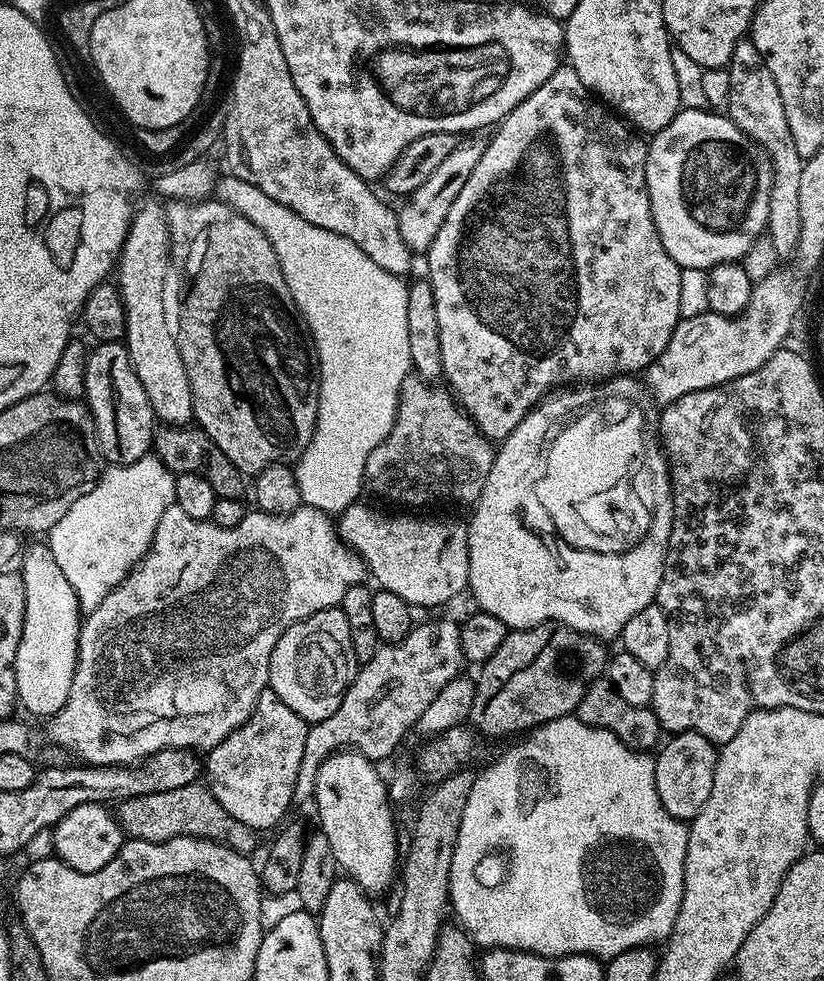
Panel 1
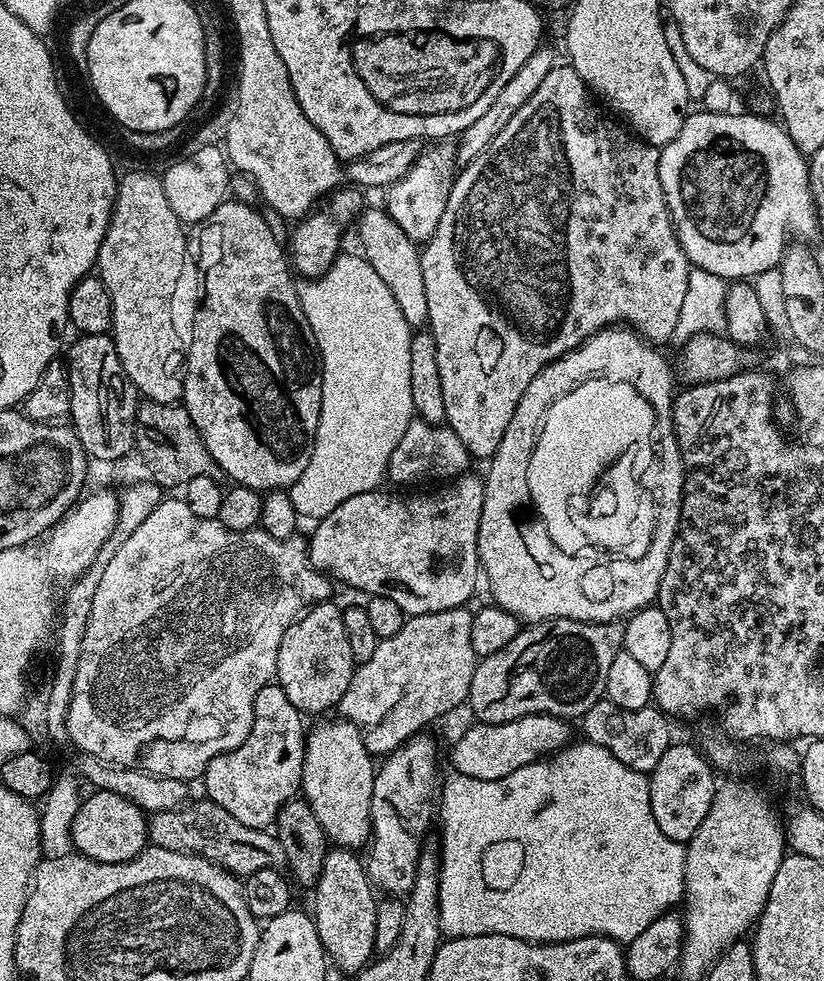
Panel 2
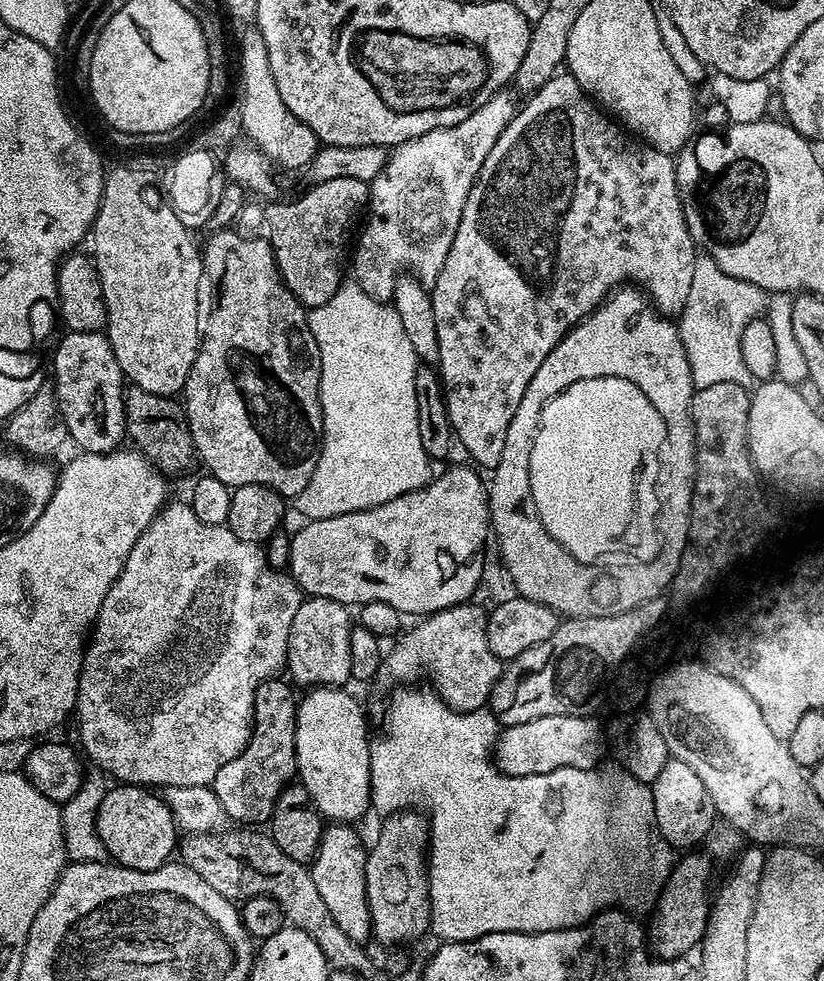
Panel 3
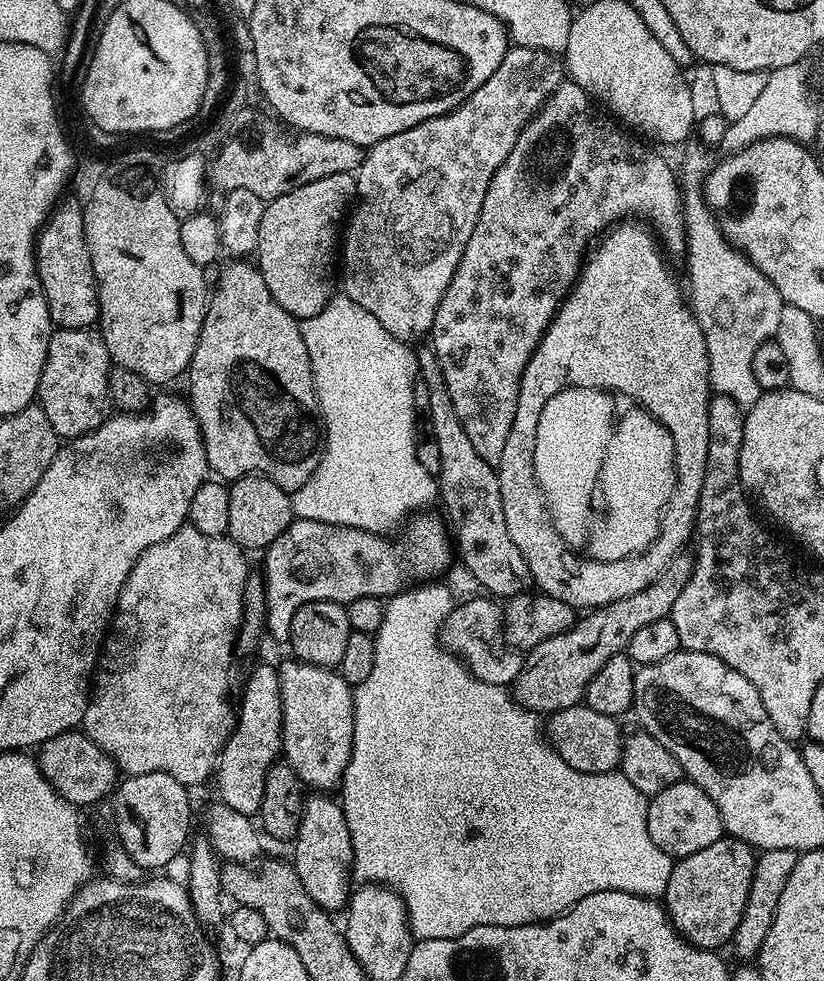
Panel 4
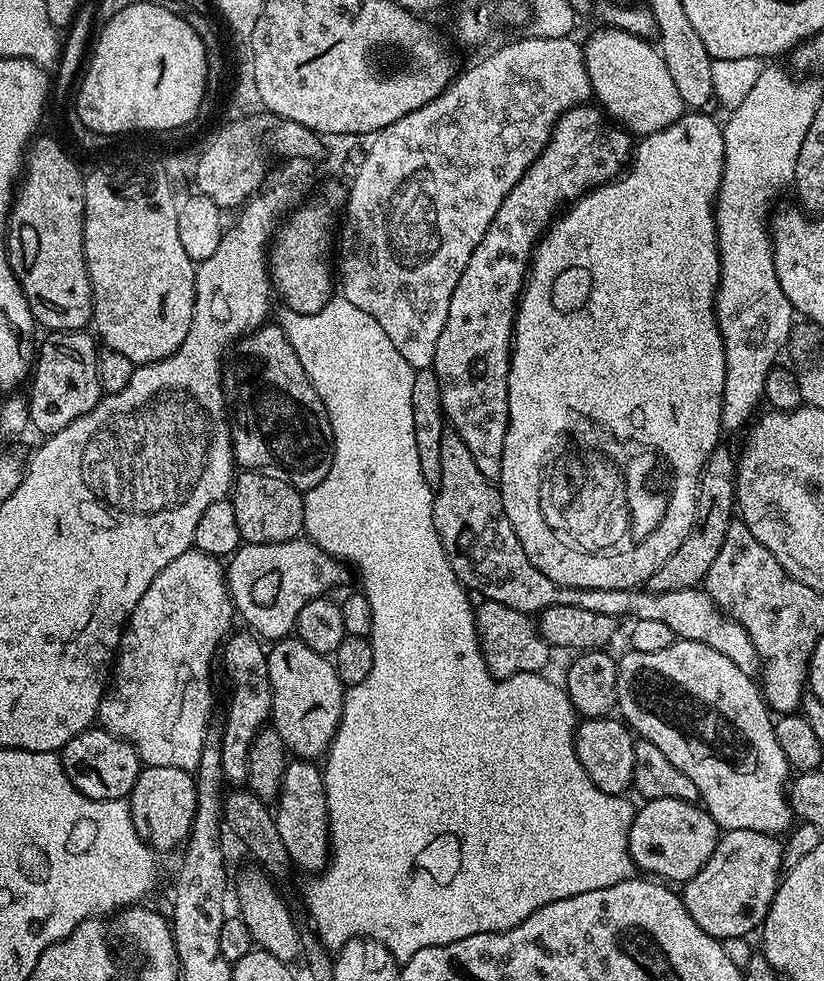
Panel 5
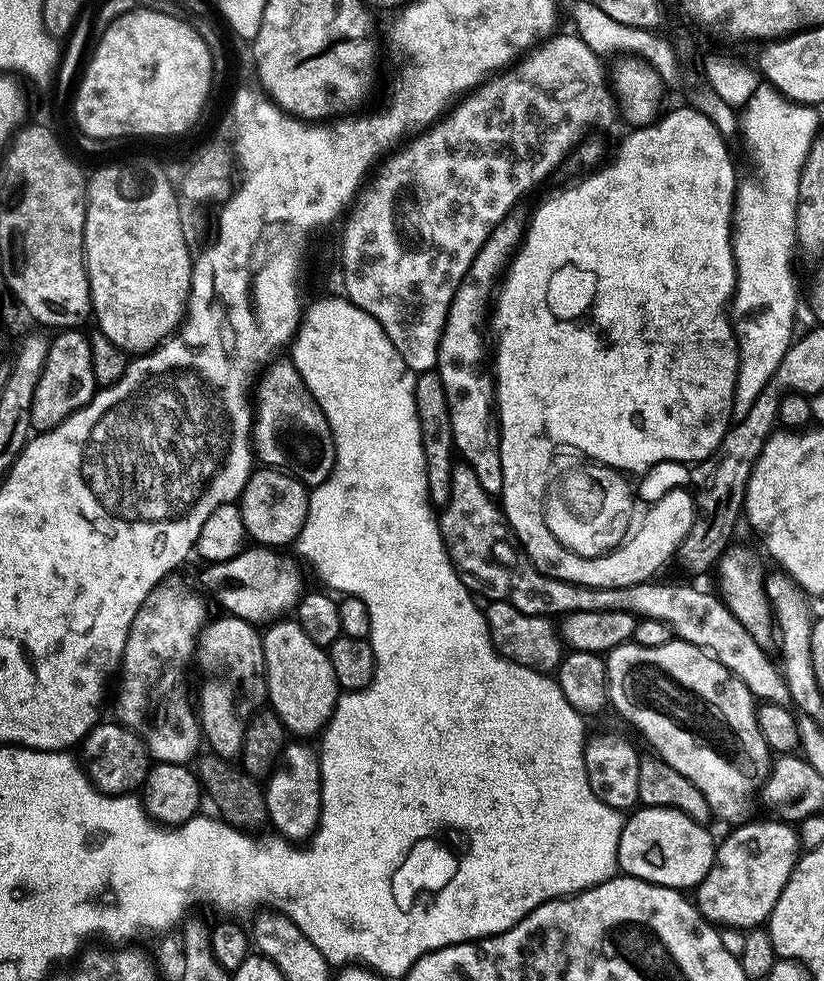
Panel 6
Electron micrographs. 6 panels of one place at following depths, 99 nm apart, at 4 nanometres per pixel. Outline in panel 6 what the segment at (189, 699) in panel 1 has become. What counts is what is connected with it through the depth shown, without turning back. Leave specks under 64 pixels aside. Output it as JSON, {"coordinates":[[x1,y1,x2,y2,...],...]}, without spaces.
{"coordinates":[[161,586,152,591,146,602,142,602,138,614,134,614,130,634,126,638,122,671,118,676,120,697,116,700,116,712,120,715,117,716,119,723,143,738,148,755,153,761,162,764,188,764,201,751,202,733,193,705,190,700,188,704,186,697,176,696,176,687,184,680,184,667,193,659,196,637,206,623,206,615,204,616,202,601,194,596,183,596,178,589,168,587]]}

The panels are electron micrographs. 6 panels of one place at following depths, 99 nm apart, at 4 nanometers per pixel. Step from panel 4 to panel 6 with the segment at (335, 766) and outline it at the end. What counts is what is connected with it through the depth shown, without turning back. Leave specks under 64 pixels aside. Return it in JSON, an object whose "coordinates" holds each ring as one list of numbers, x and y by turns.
{"coordinates":[[280,618,269,623,268,629,263,629,262,639,264,642,264,669,268,672,268,695,267,703,273,712,278,714,285,729,292,732,296,738,312,738,323,729,332,711,336,708,336,702,342,695,340,684,334,678,334,666,330,666,330,658,325,649,318,647,302,630,302,626,294,618]]}

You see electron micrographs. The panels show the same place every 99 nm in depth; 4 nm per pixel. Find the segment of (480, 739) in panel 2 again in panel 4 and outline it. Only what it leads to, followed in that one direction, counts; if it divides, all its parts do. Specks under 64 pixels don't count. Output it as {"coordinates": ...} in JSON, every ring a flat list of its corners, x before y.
{"coordinates":[[581,702,551,713,547,720,546,739,562,758,562,762,586,774,615,772,619,769,624,741,621,725,616,725,619,724,617,717,600,714]]}

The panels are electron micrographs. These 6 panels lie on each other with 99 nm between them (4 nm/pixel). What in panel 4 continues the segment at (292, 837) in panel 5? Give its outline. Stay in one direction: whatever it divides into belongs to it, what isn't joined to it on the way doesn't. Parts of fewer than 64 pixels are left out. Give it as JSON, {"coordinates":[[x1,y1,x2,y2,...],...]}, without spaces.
{"coordinates":[[312,794,304,801,302,818,294,837,296,849,290,857,302,886,306,886,306,894,314,898,319,908,329,914,343,909,350,899,348,880,352,875,352,843,350,830,346,826,346,814,342,810,339,799,332,800,328,794]]}

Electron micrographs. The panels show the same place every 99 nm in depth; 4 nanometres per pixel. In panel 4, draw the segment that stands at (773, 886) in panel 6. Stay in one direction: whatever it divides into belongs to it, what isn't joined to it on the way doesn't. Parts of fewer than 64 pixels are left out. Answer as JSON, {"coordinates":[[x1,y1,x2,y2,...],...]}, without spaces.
{"coordinates":[[725,834,706,850,681,856,673,863,662,903,672,927,688,943,695,948,720,950,731,941,746,906,746,894,750,894,756,858,752,845]]}

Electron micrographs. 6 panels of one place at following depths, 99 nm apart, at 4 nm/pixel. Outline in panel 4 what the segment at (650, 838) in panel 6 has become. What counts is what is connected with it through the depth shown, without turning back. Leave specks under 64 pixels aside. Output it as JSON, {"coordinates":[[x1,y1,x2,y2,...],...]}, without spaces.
{"coordinates":[[687,778,674,782,674,786,666,786,666,790,662,790,657,796,649,799,646,826,650,830,650,838,654,838,654,846,658,846,665,854,673,858,698,854,698,850,706,850,706,846,718,842,721,836,725,835,724,823,718,814,718,806,714,806,714,802,710,802,707,794]]}

